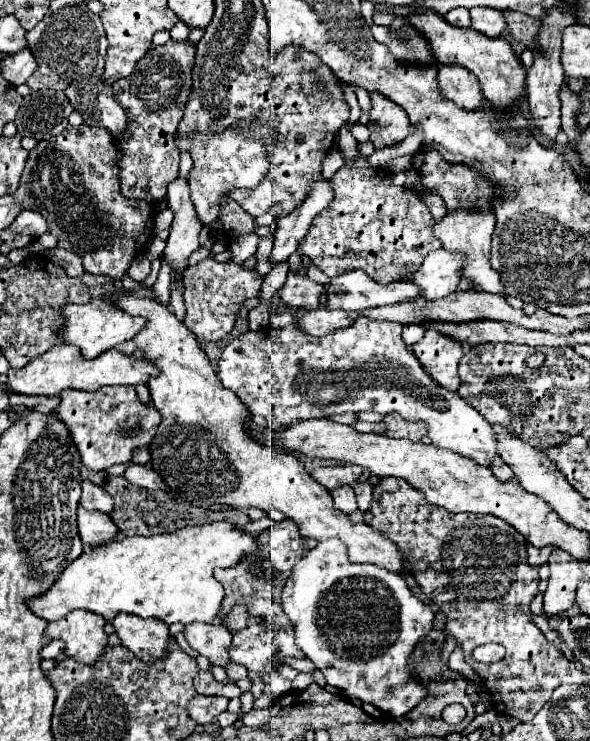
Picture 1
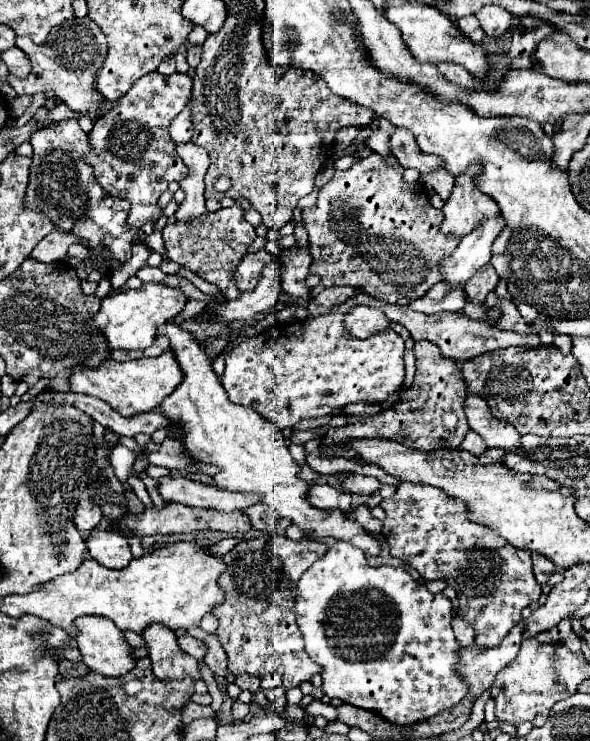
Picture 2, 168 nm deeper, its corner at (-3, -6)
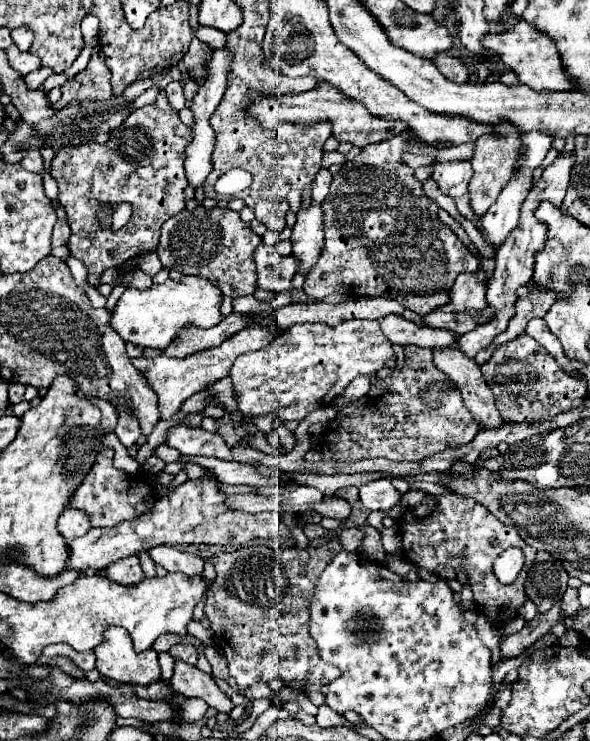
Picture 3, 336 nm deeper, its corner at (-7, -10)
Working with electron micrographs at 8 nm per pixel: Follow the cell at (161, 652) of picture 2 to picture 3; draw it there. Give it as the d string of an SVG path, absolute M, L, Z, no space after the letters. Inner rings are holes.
M175 661L173 677L169 679L169 685L173 687L173 691L185 697L201 697L207 705L215 707L221 713L229 713L233 709L231 699L217 687L211 675L183 661Z

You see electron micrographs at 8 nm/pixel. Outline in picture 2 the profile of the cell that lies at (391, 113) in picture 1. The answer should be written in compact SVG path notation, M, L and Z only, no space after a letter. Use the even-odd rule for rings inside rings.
M393 127L391 151L405 169L413 167L413 169L417 169L421 173L431 173L431 171L443 169L443 161L435 159L433 155L427 155L427 153L419 151L413 135L403 127Z

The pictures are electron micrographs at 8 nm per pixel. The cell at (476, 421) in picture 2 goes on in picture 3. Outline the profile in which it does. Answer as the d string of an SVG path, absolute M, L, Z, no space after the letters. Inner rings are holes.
M455 347L433 349L433 353L435 367L457 385L457 389L463 395L463 403L477 421L477 425L485 429L501 427L503 419L495 407L493 393L487 387L479 365Z

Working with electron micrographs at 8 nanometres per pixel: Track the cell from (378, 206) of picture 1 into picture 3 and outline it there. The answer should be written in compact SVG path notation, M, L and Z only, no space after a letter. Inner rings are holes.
M397 135L397 137L387 139L387 141L383 141L383 143L369 145L367 149L361 149L361 153L359 153L353 161L347 161L347 163L339 169L339 173L333 177L329 195L327 195L325 201L321 203L321 205L323 205L323 207L321 207L321 209L323 209L323 229L325 229L325 247L323 247L325 251L321 253L321 259L319 259L317 265L311 269L311 273L307 275L305 285L303 285L303 291L305 291L311 299L321 301L323 297L327 297L327 295L331 295L331 293L343 293L343 295L349 295L349 297L379 295L379 297L395 299L395 301L399 301L403 307L407 307L407 309L411 309L411 311L415 311L415 313L419 313L419 315L427 315L427 313L431 313L433 309L437 309L437 307L441 307L441 305L447 303L447 299L449 299L449 289L453 287L453 283L455 283L455 279L457 279L459 273L477 271L479 261L471 255L471 251L465 247L465 243L463 243L447 225L443 225L437 217L433 217L433 215L437 215L437 211L439 211L437 203L435 203L433 199L425 197L421 183L413 177L413 171L411 171L409 167L401 165L401 155L405 153L405 151L403 151L403 141L405 141L405 137L407 137L407 135Z

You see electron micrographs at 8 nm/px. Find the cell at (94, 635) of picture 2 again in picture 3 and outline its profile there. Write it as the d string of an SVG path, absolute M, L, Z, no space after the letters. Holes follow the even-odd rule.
M107 627L103 643L99 643L93 651L97 655L95 667L103 677L139 685L149 685L161 679L157 653L153 649L137 653L123 627Z

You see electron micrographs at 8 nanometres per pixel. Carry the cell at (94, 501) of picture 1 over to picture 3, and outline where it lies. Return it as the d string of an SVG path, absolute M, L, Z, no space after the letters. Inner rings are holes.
M67 509L63 511L63 515L59 517L59 531L63 537L67 539L75 539L85 535L91 529L89 523L89 515L85 515L85 511L77 511L77 509Z

